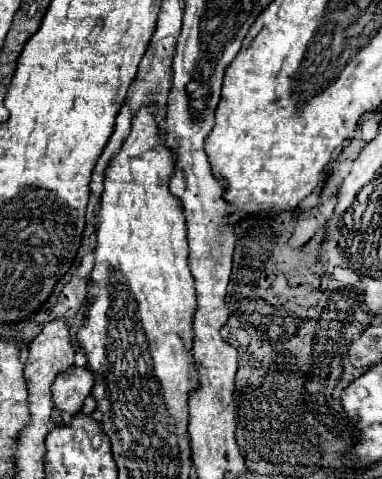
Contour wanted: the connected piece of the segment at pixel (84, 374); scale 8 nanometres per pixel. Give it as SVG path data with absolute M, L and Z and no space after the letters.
M70 367L52 383L52 401L60 413L74 417L80 413L84 399L90 395L94 375L86 367Z

